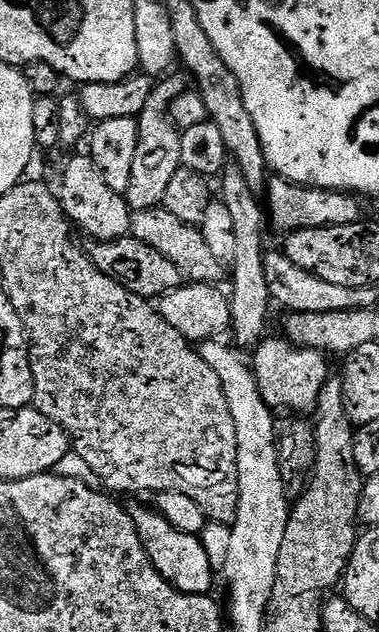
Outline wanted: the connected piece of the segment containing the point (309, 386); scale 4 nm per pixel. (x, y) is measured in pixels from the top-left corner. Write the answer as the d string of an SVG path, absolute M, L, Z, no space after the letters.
M267 336L253 350L254 357L252 353L252 368L260 387L260 395L264 395L264 403L268 403L275 411L289 411L294 415L313 414L318 408L322 388L331 376L330 369L326 366L327 354L317 349L302 349L299 345L278 337Z

